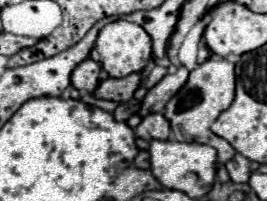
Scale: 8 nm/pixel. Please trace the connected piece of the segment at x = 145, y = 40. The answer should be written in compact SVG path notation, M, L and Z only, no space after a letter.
M128 20L106 24L96 38L100 64L112 78L140 72L152 58L152 42L146 30Z

